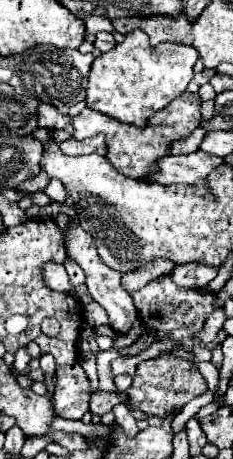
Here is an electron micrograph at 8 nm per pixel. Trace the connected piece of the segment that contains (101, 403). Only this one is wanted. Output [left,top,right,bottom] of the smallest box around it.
[91,392,121,416]

